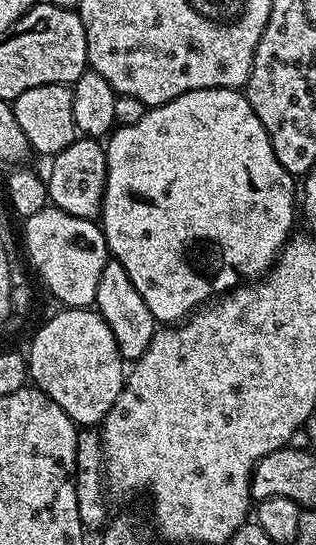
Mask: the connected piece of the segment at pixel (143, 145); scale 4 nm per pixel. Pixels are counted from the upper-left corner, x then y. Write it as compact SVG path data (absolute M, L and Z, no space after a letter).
M240 89L192 90L162 106L146 109L143 120L135 124L117 126L108 135L104 143L107 156L107 184L99 215L99 225L105 234L105 245L108 246L112 261L123 264L127 276L131 276L131 284L135 284L139 296L143 296L143 304L151 308L151 316L161 324L177 324L189 317L194 310L214 301L218 296L234 290L246 280L260 279L262 274L271 269L277 261L286 242L294 233L293 227L293 182L294 175L288 174L275 160L275 152L271 148L271 140L259 124L259 116L251 108L244 93Z

